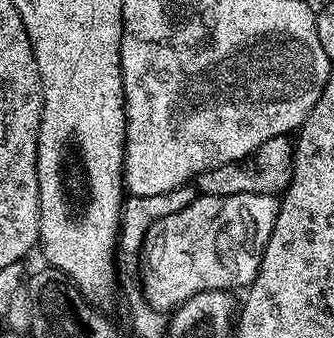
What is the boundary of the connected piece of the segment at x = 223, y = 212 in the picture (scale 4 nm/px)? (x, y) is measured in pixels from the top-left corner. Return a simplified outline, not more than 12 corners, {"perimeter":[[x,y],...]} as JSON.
{"perimeter":[[199,195],[144,238],[141,299],[249,288],[277,195]]}

